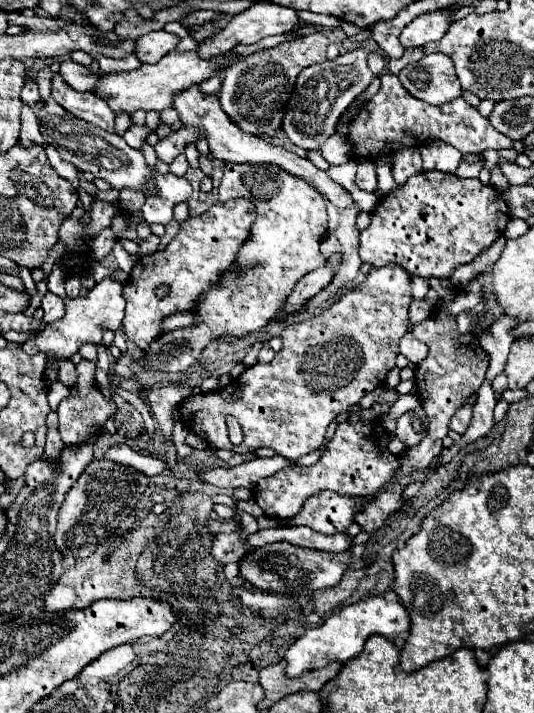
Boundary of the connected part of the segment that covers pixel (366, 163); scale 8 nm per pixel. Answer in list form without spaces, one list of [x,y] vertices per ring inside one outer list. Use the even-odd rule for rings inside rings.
[[[357,160],[359,170],[357,170],[357,186],[361,190],[375,192],[377,190],[377,174],[375,174],[375,164],[371,160]]]

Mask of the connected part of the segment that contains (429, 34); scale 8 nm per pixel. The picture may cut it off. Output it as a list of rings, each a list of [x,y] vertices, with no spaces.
[[[435,10],[429,14],[417,16],[411,24],[401,30],[401,44],[407,46],[423,46],[433,40],[441,40],[447,32],[451,18],[451,10]]]

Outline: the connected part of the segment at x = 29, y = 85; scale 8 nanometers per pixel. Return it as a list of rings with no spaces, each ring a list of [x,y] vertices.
[[[27,78],[25,80],[25,86],[23,86],[23,92],[21,92],[21,100],[25,104],[35,104],[39,102],[39,90],[37,90],[37,82],[33,78]]]

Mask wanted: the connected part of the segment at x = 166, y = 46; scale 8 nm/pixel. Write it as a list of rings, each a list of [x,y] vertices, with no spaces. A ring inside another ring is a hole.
[[[157,30],[157,32],[149,32],[149,34],[143,34],[139,40],[137,40],[137,58],[141,62],[147,62],[147,64],[153,64],[153,62],[159,62],[167,52],[171,52],[177,44],[179,44],[179,36],[177,34],[169,34],[165,30]]]

